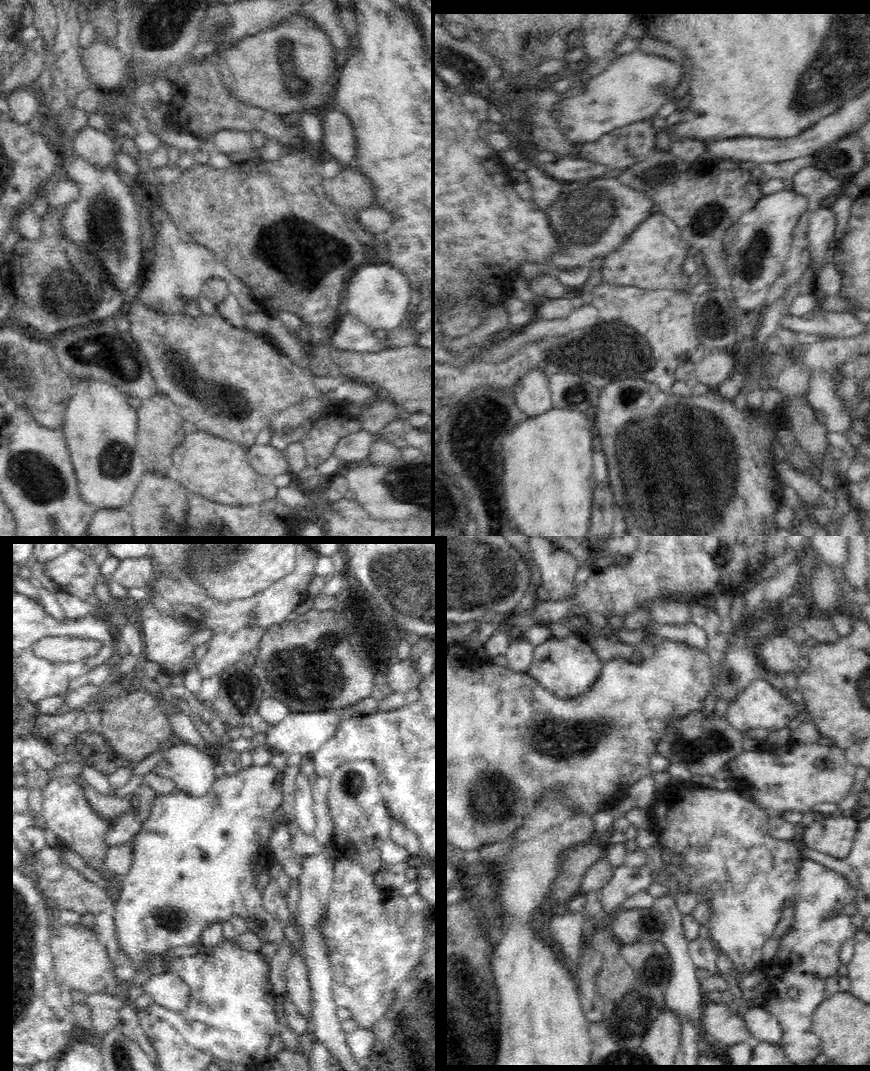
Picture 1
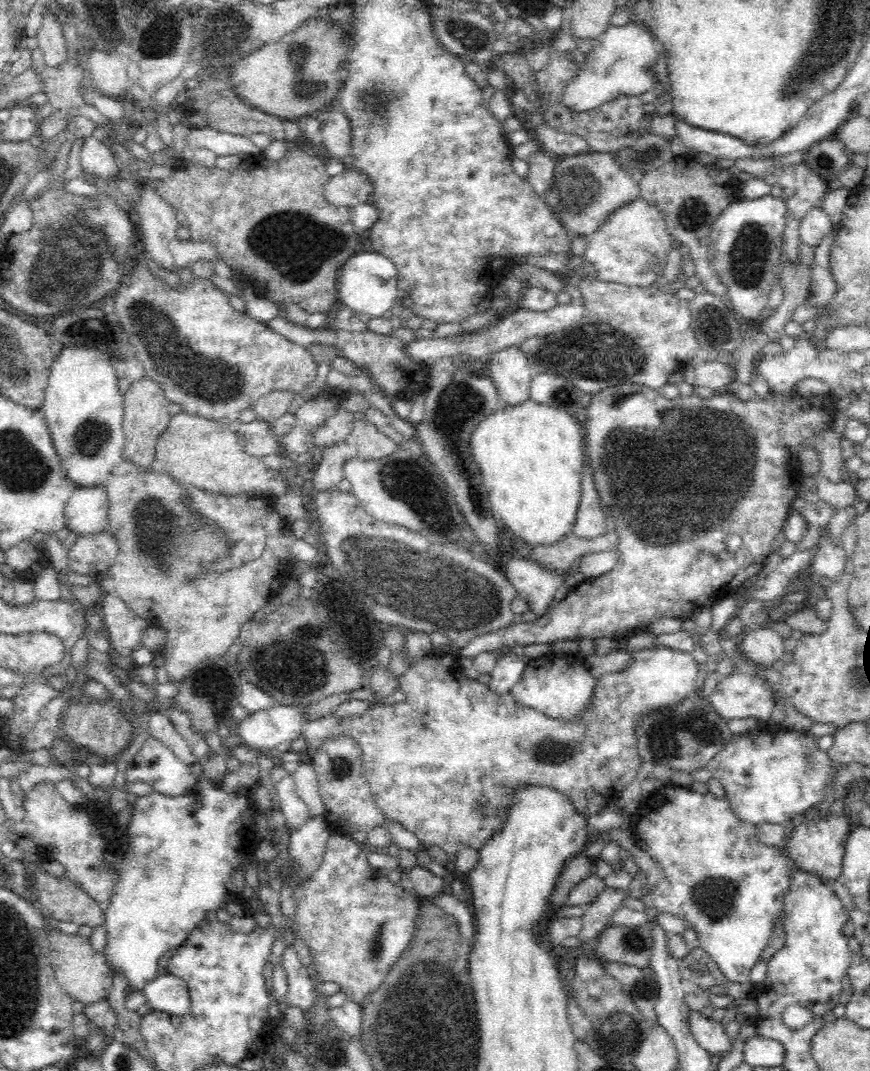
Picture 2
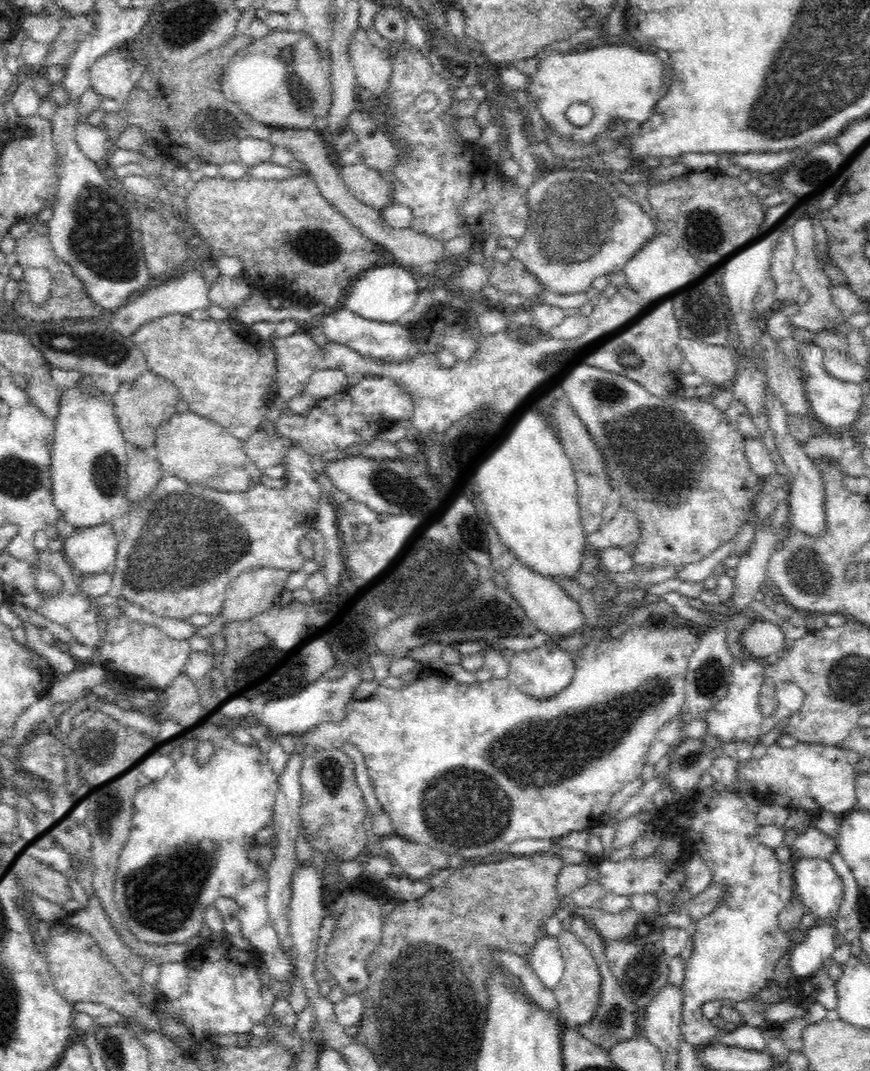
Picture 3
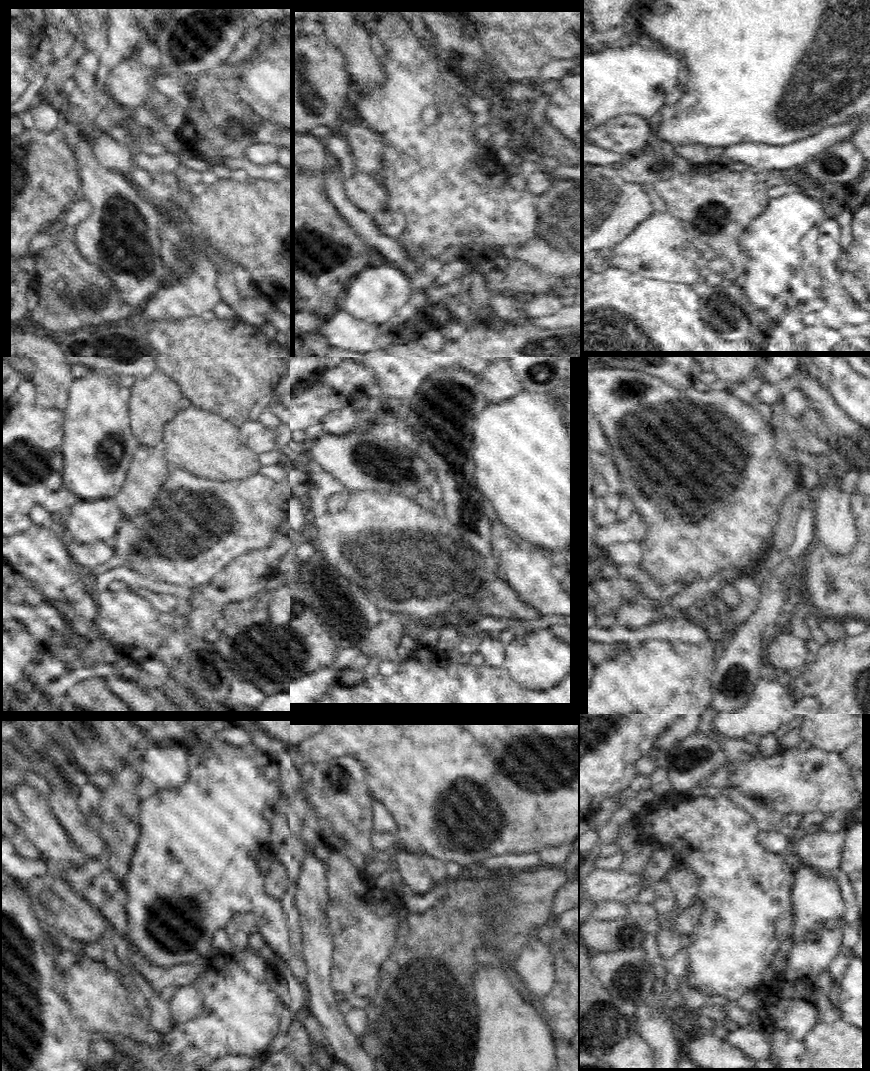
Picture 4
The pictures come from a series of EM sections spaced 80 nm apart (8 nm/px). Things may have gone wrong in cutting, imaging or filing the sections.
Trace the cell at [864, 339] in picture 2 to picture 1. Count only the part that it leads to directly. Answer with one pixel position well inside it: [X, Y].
[842, 325]

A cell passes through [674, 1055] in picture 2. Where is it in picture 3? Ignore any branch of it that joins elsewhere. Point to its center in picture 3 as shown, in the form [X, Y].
[642, 1062]

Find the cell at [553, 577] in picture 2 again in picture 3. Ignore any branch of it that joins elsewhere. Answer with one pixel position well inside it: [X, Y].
[542, 598]

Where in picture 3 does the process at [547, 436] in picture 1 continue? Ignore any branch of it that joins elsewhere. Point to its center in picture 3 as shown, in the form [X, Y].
[520, 474]

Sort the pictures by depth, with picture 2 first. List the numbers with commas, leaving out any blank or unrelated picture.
2, 1, 4, 3

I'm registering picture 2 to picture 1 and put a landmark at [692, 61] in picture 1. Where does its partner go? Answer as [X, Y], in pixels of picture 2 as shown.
[672, 49]

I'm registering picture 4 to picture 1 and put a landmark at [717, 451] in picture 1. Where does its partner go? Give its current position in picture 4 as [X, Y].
[737, 442]

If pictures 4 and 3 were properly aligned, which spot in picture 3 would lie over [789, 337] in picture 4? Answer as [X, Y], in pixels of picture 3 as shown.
[770, 343]

